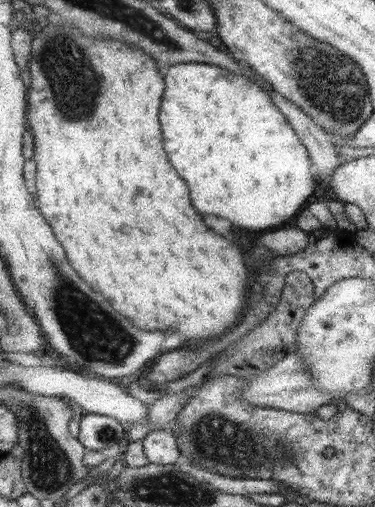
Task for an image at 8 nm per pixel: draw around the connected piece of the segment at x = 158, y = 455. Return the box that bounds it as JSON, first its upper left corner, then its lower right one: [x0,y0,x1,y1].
[141,429,180,464]

